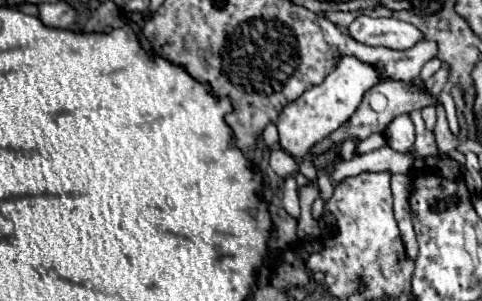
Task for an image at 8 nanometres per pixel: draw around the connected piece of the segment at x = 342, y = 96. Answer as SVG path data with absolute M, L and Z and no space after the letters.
M343 57L337 69L325 77L321 85L311 87L305 91L297 101L291 101L285 105L285 109L277 117L277 131L279 131L279 145L283 151L295 157L297 165L303 163L309 149L325 139L331 131L335 131L339 125L343 125L359 107L363 95L381 79L381 71L355 59L355 57Z

